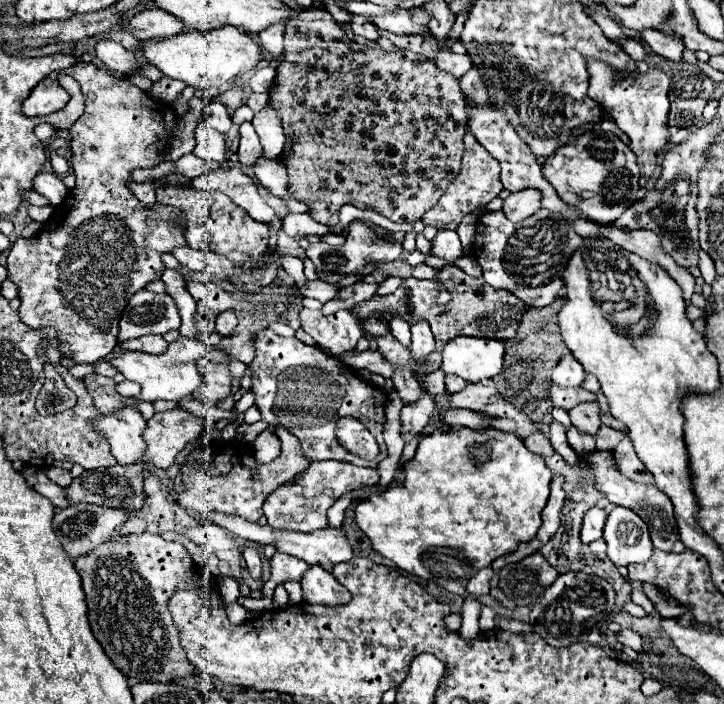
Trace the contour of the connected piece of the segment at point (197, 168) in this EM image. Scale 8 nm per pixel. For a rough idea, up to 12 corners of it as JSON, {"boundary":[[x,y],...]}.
{"boundary":[[196,154],[182,156],[176,172],[198,178],[220,168],[218,162],[198,158]]}

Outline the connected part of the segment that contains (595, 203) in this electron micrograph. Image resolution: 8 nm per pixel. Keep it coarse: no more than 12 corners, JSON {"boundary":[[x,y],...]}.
{"boundary":[[586,132],[542,174],[568,206],[612,224],[636,202],[636,154]]}

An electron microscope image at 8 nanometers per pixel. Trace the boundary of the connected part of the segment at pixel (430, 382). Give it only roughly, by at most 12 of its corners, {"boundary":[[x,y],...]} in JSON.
{"boundary":[[444,372],[426,376],[424,386],[438,402],[446,402],[450,392],[444,384]]}

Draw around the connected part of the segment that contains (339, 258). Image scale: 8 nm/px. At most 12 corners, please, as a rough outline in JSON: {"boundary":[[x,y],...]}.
{"boundary":[[350,222],[342,248],[308,246],[318,278],[334,284],[364,264],[398,260],[404,234],[382,238]]}

